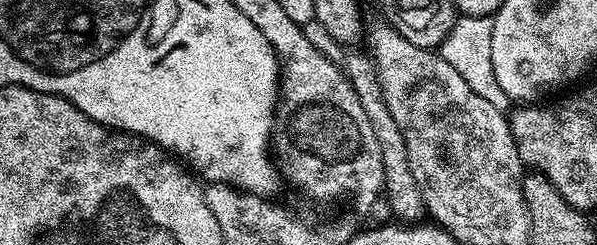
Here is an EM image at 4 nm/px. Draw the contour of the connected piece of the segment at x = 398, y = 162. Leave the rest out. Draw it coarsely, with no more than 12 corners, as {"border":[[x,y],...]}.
{"border":[[347,50],[350,78],[384,157],[386,199],[395,220],[423,218],[404,133],[396,125],[373,58]]}

